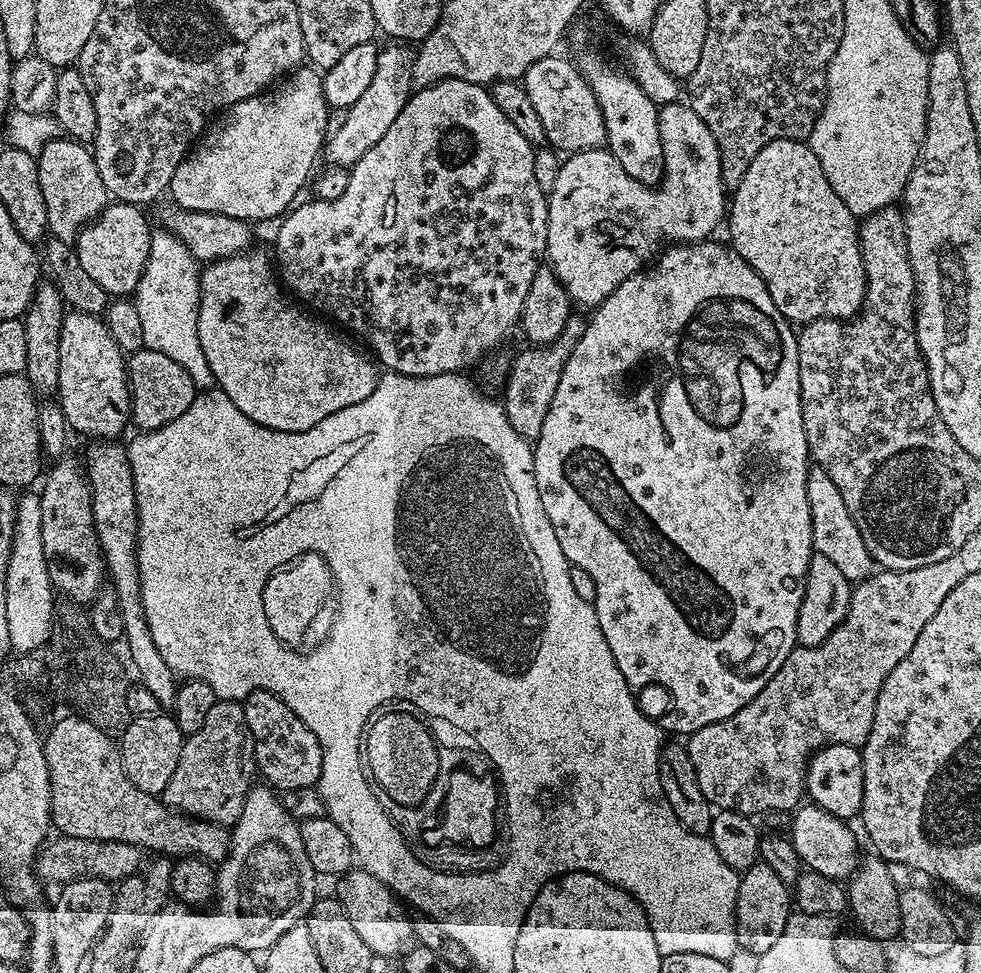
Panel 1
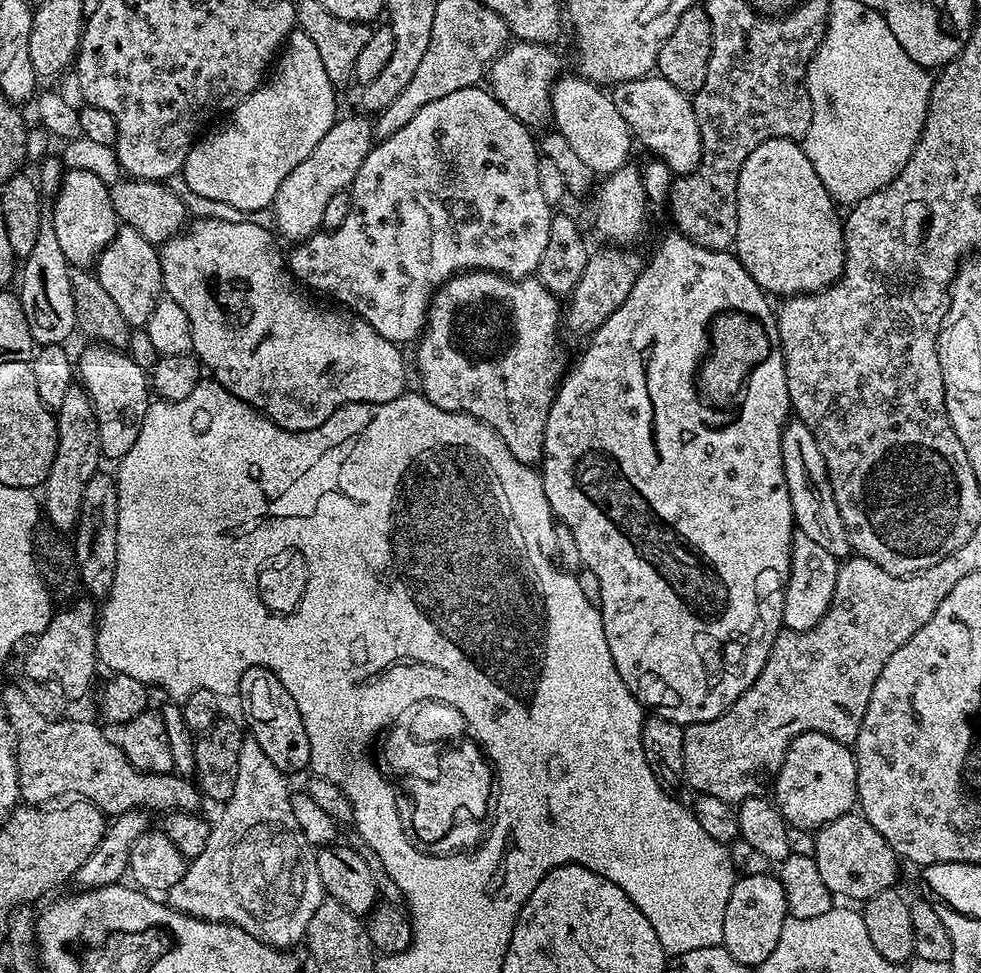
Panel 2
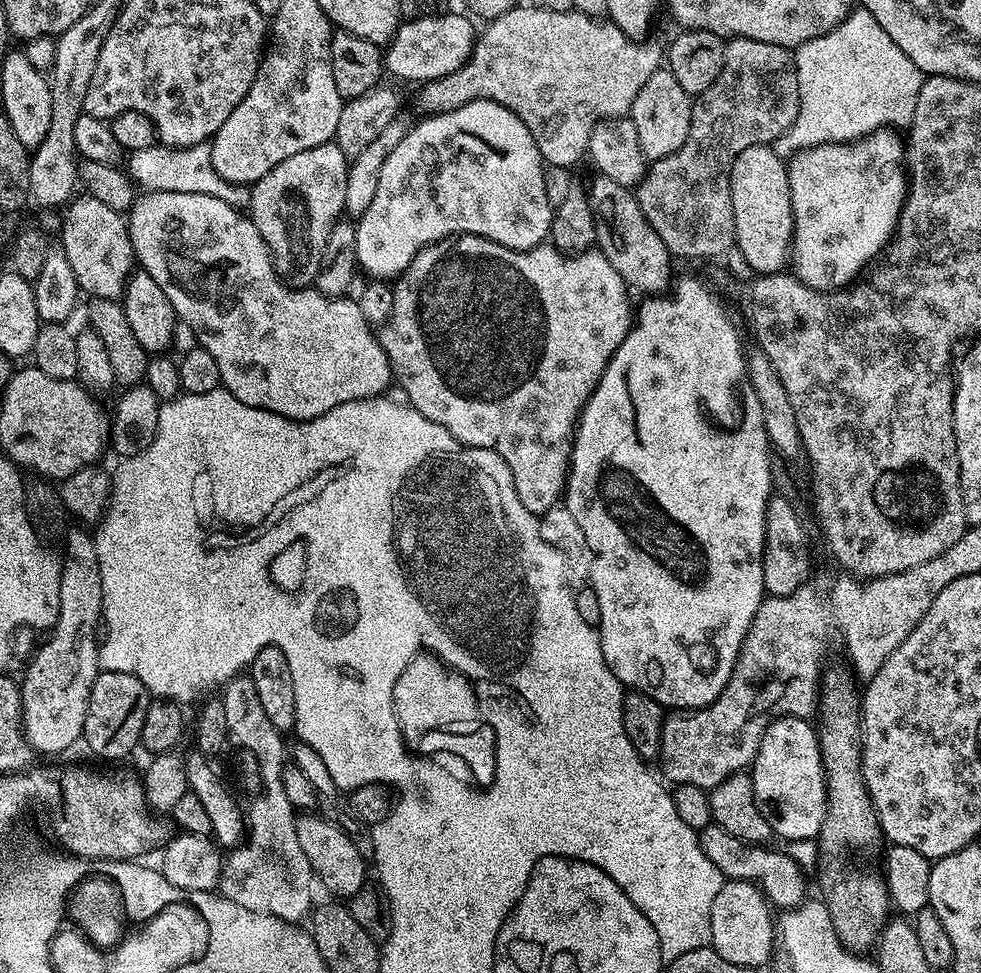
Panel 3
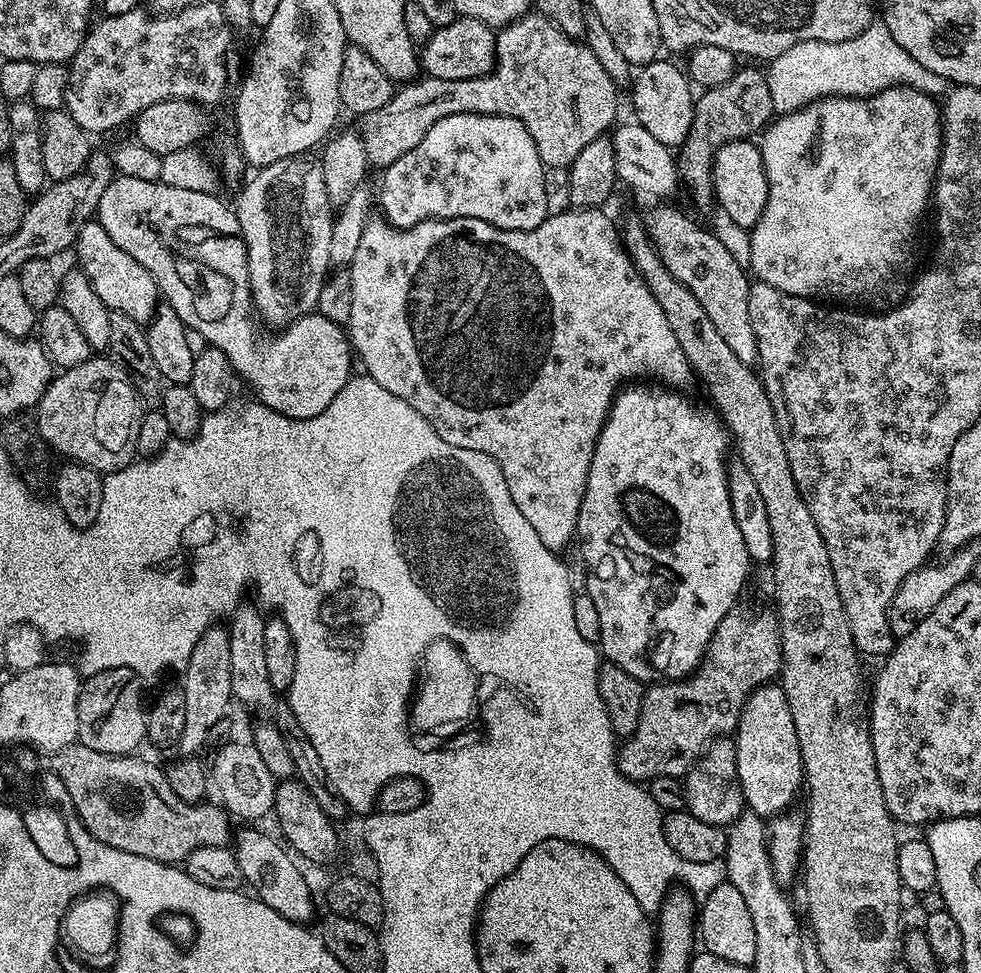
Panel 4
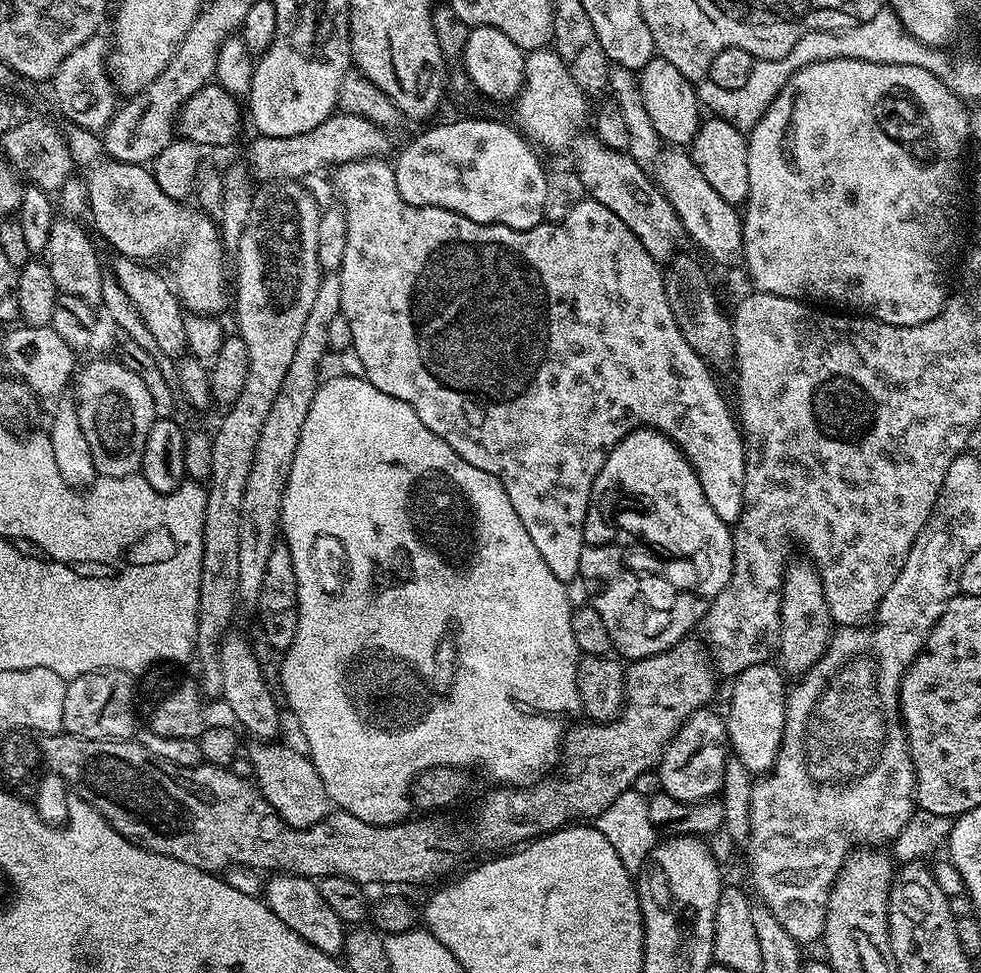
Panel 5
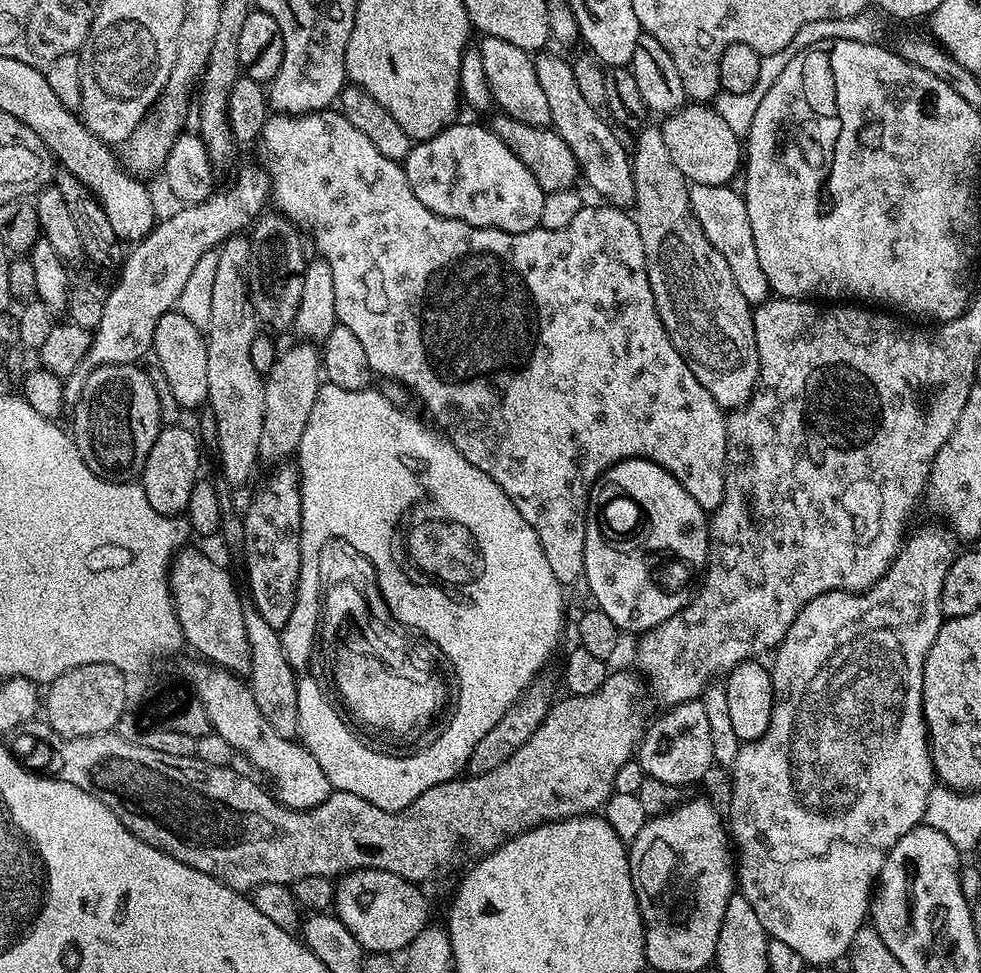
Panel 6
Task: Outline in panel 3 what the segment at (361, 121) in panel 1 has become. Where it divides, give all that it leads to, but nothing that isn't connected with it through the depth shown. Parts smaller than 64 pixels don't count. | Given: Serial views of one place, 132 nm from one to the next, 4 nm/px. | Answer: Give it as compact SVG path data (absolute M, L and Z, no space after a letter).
M329 142L322 146L314 146L310 150L302 150L302 154L290 154L290 158L286 158L286 162L278 162L278 166L274 166L274 170L270 170L270 174L266 174L257 184L251 185L252 197L248 203L247 211L250 213L251 220L258 230L258 234L262 234L262 238L266 242L266 246L272 255L272 264L276 267L277 274L285 284L293 288L306 288L315 281L318 274L318 266L322 262L322 250L326 250L326 238L330 236L330 230L341 219L344 212L344 203L346 202L346 174L348 173L349 157L342 154L342 150L335 142Z

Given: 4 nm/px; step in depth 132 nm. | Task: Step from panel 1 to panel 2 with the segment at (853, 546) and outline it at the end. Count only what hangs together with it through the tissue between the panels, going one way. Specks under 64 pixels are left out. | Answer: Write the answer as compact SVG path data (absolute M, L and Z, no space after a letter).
M789 418L784 423L782 470L786 474L786 490L790 490L790 506L795 527L818 546L830 550L830 554L838 558L847 557L852 552L852 544L848 540L842 514L838 514L838 502L834 502L826 470L826 458L822 458L822 450L818 450L818 442L814 434L810 434L810 426L806 426L806 422Z

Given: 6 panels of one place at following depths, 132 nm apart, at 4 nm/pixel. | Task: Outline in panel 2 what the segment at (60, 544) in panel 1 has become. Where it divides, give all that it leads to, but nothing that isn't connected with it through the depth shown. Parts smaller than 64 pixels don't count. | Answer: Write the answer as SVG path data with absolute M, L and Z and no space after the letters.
M74 386L66 394L62 406L55 409L56 428L59 444L56 447L54 462L48 479L42 485L44 492L44 512L48 515L47 523L58 532L71 533L77 527L80 507L86 484L101 471L102 457L98 438L98 418L94 412L92 400L82 386Z

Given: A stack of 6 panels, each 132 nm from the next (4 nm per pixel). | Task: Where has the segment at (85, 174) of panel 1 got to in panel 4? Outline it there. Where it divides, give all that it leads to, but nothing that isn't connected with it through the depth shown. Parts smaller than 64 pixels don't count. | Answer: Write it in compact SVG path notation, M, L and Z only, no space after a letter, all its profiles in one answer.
M96 218L88 220L78 230L75 252L76 260L80 263L77 264L79 272L86 274L90 286L94 286L94 294L102 298L109 312L126 314L126 318L134 318L134 322L141 326L147 325L162 300L160 288L154 282L150 270L116 246Z

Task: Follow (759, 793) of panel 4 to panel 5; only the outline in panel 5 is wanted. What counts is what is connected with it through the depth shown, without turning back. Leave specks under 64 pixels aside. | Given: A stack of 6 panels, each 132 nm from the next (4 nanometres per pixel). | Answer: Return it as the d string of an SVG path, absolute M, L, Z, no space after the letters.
M765 662L742 670L731 681L732 697L728 700L728 712L726 711L730 752L738 758L738 762L742 762L742 766L746 766L746 770L750 770L753 774L763 774L772 770L784 737L784 723L788 709L788 692L786 684L784 688L784 679L786 679L785 673L775 663Z

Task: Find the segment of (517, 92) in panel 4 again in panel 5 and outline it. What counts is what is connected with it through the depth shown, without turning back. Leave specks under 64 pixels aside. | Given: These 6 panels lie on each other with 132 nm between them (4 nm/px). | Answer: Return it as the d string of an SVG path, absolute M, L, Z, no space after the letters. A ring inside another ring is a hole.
M541 46L536 49L535 52L527 53L525 62L524 62L524 85L520 88L520 93L516 96L516 99L514 101L514 107L516 107L516 120L515 123L519 125L519 127L523 130L523 133L529 137L529 139L533 142L539 145L541 149L549 148L552 152L560 152L563 150L571 149L572 145L576 142L576 137L581 135L582 129L580 128L583 126L584 123L589 123L590 120L590 108L588 112L588 103L590 103L589 97L585 94L582 89L578 86L578 82L574 82L574 78L570 78L570 70L566 70L566 66L562 62L562 58L558 58L558 54L555 50L553 50L551 47L548 46ZM337 111L331 116L327 116L314 130L306 130L306 134L294 134L290 138L274 138L273 136L257 135L256 141L248 148L248 161L246 167L253 177L255 175L260 182L271 182L274 180L295 180L303 181L303 176L312 176L315 172L320 172L324 167L354 162L355 160L371 160L383 157L384 152L392 148L392 140L389 129L380 128L374 122L366 122L366 118L358 118L354 114L346 114Z

